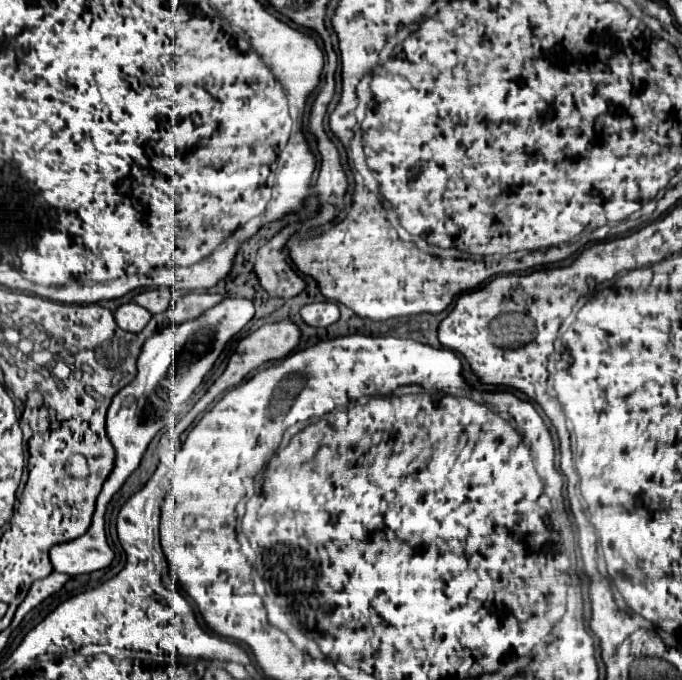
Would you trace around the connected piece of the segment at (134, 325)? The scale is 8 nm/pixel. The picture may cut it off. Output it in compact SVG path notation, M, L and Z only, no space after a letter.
M124 303L124 305L120 305L116 309L114 317L116 317L116 323L118 323L120 329L130 331L130 333L138 333L138 331L142 331L148 325L152 313L148 309L142 309L140 305Z

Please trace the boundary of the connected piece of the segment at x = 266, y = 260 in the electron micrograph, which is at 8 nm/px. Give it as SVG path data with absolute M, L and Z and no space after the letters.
M284 229L258 249L254 271L258 273L260 285L270 295L290 299L306 289L306 281L296 271L290 271L292 265L286 259L280 259L282 251L284 251Z

